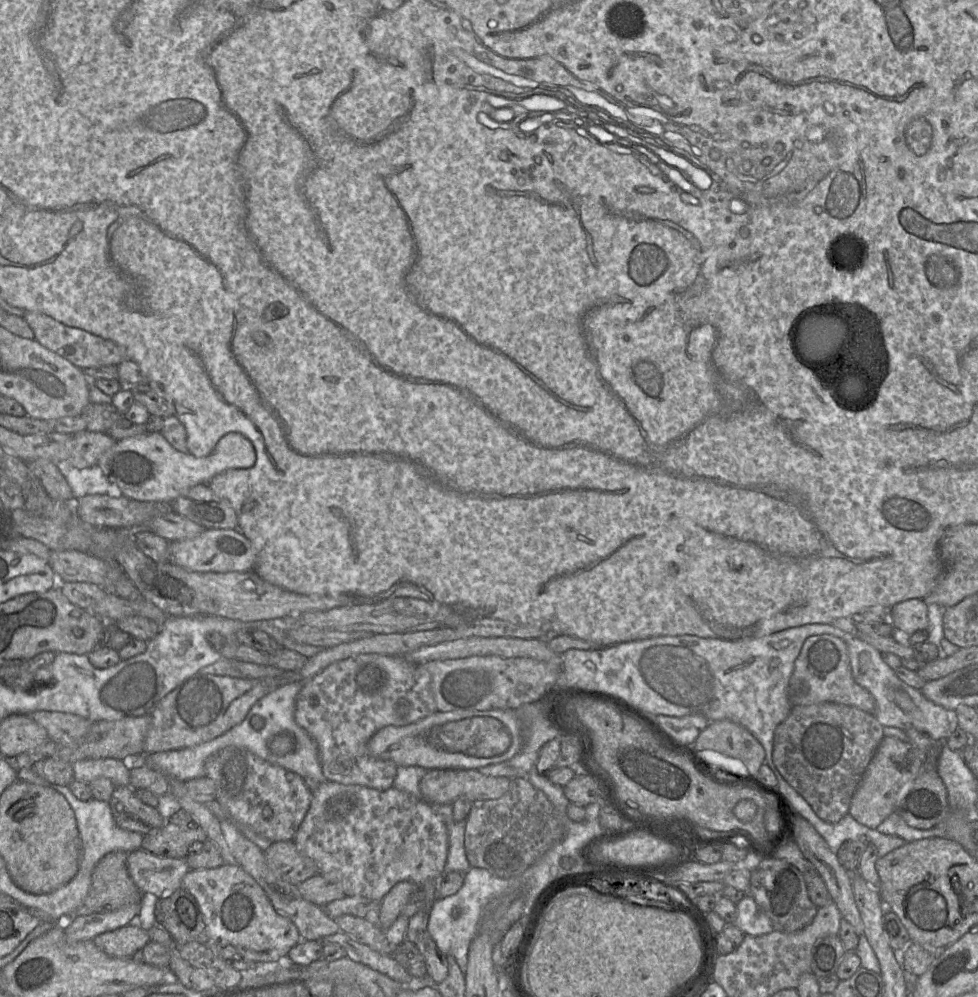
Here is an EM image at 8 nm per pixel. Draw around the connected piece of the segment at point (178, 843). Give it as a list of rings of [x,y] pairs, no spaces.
[[[179,808],[160,828],[143,836],[141,848],[159,857],[185,859],[194,842],[204,843],[206,840],[201,826],[189,813]]]

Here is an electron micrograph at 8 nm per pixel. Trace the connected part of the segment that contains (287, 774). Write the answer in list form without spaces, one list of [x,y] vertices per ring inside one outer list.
[[[228,746],[211,756],[205,762],[205,777],[214,782],[216,801],[227,813],[229,819],[236,824],[249,826],[256,833],[272,842],[293,840],[312,800],[312,789],[300,775],[271,764],[252,752],[237,746]]]

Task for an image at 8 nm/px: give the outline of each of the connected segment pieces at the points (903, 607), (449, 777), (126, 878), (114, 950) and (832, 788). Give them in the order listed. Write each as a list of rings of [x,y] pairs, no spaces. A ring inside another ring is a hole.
[[[922,598],[902,601],[890,608],[889,622],[911,635],[928,627],[928,606]]]
[[[431,769],[420,781],[421,798],[431,805],[452,804],[458,797],[465,796],[471,801],[497,799],[505,795],[511,778],[483,775],[477,769]]]
[[[115,851],[99,860],[85,901],[73,916],[104,913],[141,903],[144,894],[128,872],[127,857],[127,852]]]
[[[134,922],[117,930],[102,933],[93,941],[100,950],[111,957],[132,958],[151,940],[148,931]]]
[[[830,702],[794,706],[774,731],[772,761],[821,819],[839,822],[849,813],[853,794],[884,738],[883,729],[874,715],[856,707]]]

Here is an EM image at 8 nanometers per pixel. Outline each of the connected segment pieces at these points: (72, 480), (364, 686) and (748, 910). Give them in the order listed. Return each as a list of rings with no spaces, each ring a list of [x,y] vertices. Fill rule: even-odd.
[[[97,465],[84,469],[65,467],[64,476],[72,489],[74,498],[88,494],[122,496],[118,488],[107,480],[101,468]]]
[[[363,654],[335,662],[304,681],[295,700],[294,719],[316,742],[322,772],[327,781],[386,790],[393,786],[398,766],[390,760],[373,756],[368,749],[369,740],[386,726],[405,726],[436,711],[431,676],[425,666],[414,664],[404,656]],[[400,701],[411,703],[411,710],[406,717],[400,717],[396,712]]]
[[[747,893],[736,903],[736,919],[734,925],[745,935],[760,936],[774,931],[768,915]]]

